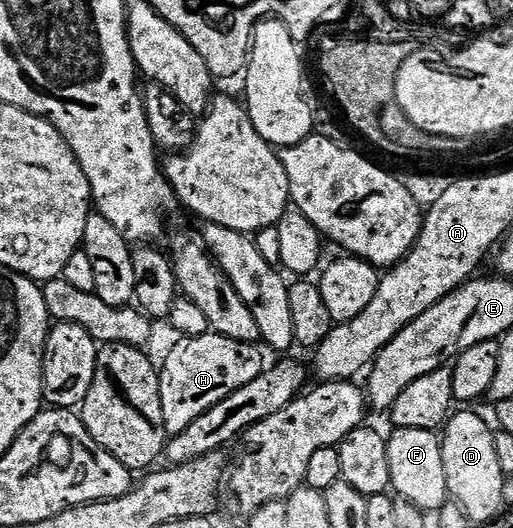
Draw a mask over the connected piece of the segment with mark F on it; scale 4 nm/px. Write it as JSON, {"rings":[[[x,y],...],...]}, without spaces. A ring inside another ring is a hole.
{"rings":[[[396,429],[393,434],[388,437],[392,489],[420,510],[439,511],[450,500],[441,434],[431,429]]]}

